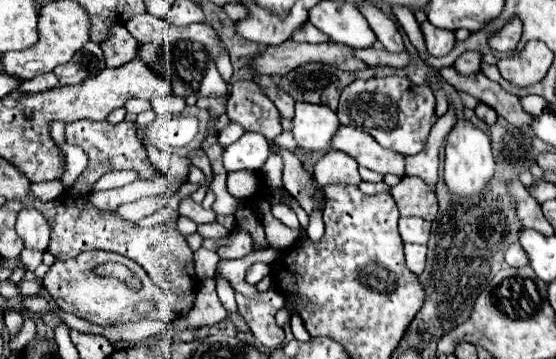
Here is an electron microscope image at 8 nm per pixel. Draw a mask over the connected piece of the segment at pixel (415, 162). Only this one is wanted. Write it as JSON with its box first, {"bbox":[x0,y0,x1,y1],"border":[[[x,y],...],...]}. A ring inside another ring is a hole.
{"bbox":[406,105,456,191],"border":[[[450,105],[448,113],[442,115],[440,121],[436,121],[436,127],[432,127],[426,149],[420,155],[406,157],[406,173],[424,179],[426,185],[432,187],[432,191],[436,191],[436,183],[438,183],[438,153],[440,147],[444,145],[448,131],[454,125],[456,125],[456,109]]]}

